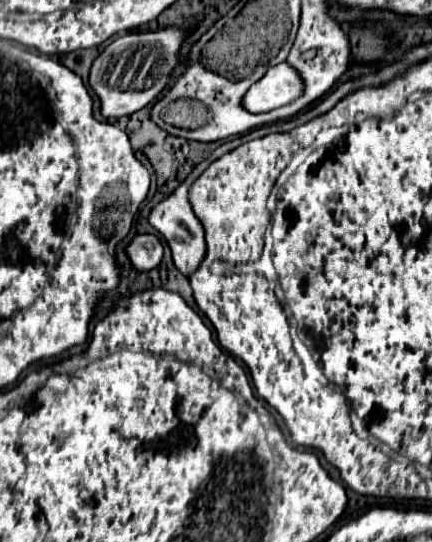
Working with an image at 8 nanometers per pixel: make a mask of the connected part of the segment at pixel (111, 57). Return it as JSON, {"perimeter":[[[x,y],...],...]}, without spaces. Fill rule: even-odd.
{"perimeter":[[[165,28],[159,32],[133,32],[133,34],[125,34],[117,40],[113,40],[91,64],[89,70],[89,84],[93,88],[93,92],[97,94],[97,98],[101,100],[101,114],[103,118],[119,118],[119,116],[127,116],[133,114],[145,106],[149,106],[167,86],[171,80],[171,72],[177,66],[177,54],[179,48],[185,40],[185,30],[183,28]]]}

